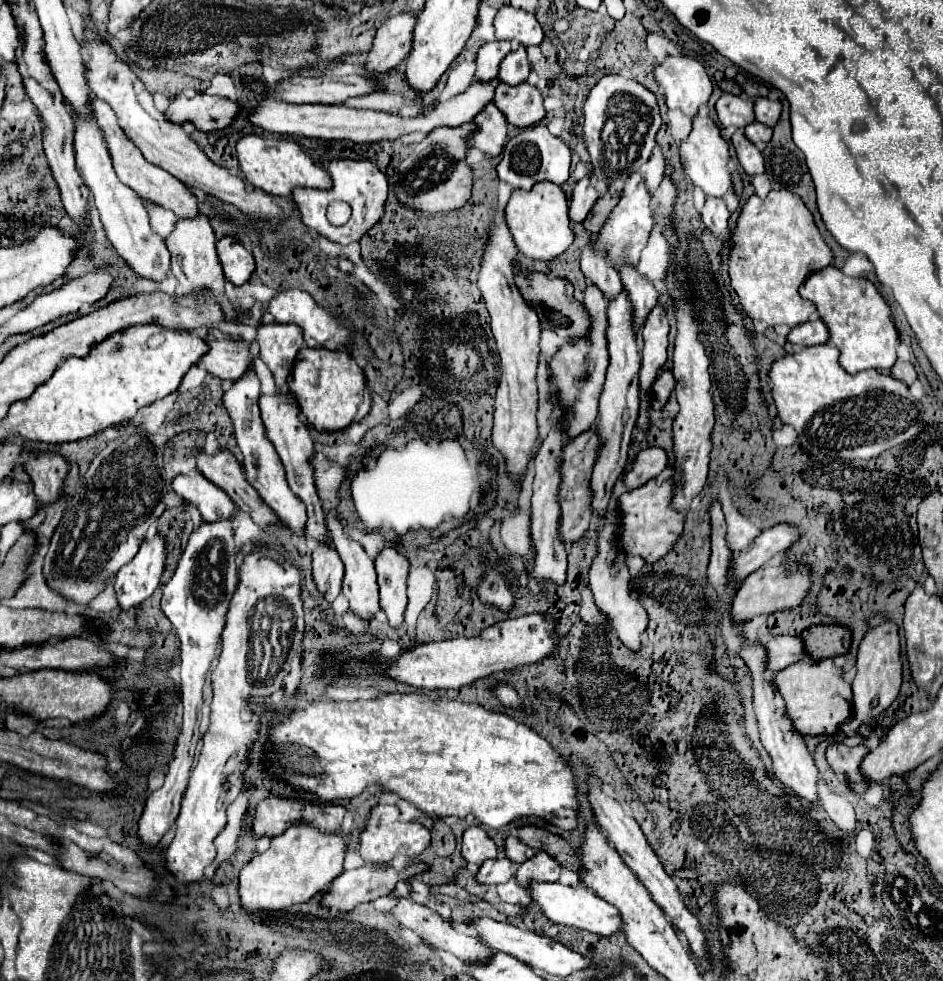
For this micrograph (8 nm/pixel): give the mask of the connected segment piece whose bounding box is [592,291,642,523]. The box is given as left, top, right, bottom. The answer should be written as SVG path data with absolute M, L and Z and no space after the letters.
M622 291L614 301L608 305L608 351L610 351L610 365L606 373L606 383L604 391L600 395L600 407L598 407L598 435L602 439L602 451L600 457L594 465L592 471L592 491L594 491L594 523L602 517L606 511L610 497L612 497L612 487L622 475L622 469L628 463L628 449L630 449L630 435L636 425L638 417L638 401L640 401L640 387L638 387L638 371L640 371L640 349L636 341L636 329L634 323L630 321L632 309L630 309L630 299L626 297L626 291Z

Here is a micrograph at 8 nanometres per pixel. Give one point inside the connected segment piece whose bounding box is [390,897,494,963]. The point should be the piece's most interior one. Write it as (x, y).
(429, 926)

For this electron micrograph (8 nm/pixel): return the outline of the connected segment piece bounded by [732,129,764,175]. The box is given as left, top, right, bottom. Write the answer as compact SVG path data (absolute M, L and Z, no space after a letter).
M738 129L734 135L732 135L732 145L736 149L736 155L740 159L740 165L744 167L744 171L748 175L758 175L758 173L764 173L764 157L762 153L756 149L754 143L750 143L744 135L742 129Z

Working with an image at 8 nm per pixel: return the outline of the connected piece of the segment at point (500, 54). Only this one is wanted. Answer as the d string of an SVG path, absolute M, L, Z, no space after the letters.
M490 41L478 49L478 71L476 79L478 81L490 81L498 75L500 61L510 53L510 41Z

